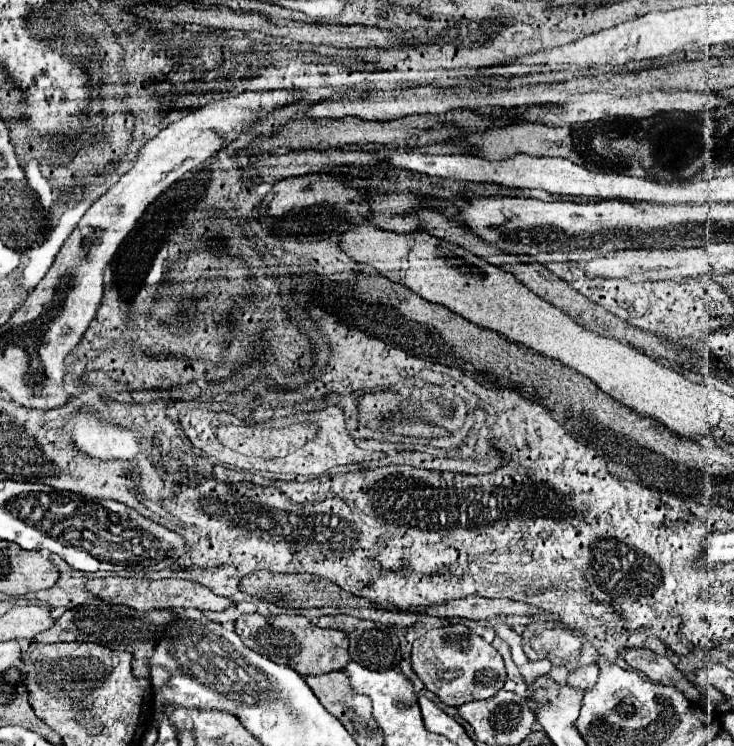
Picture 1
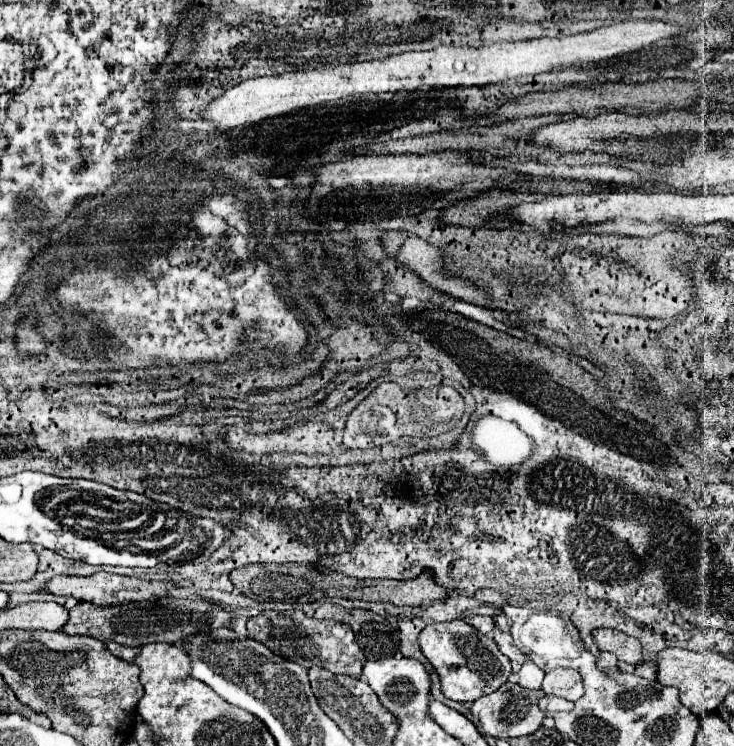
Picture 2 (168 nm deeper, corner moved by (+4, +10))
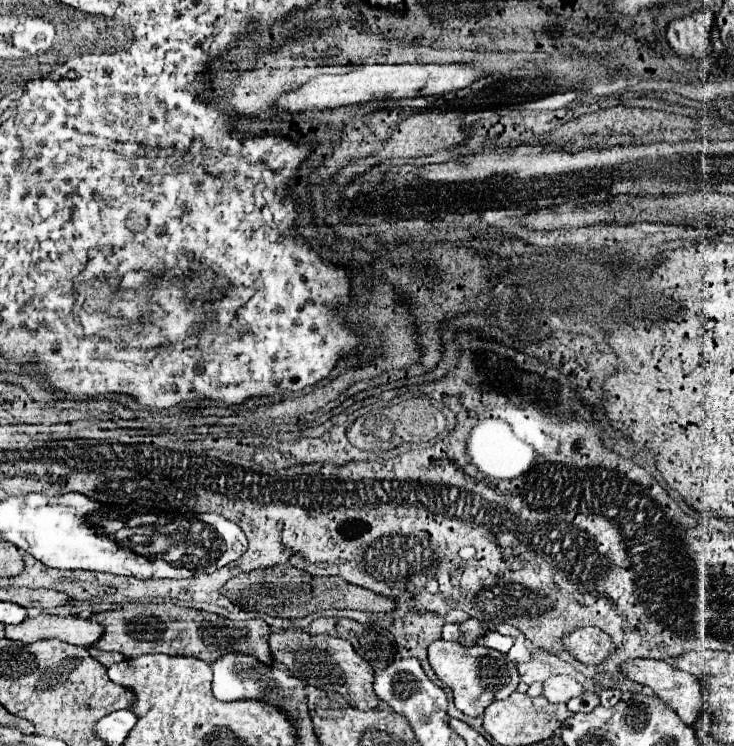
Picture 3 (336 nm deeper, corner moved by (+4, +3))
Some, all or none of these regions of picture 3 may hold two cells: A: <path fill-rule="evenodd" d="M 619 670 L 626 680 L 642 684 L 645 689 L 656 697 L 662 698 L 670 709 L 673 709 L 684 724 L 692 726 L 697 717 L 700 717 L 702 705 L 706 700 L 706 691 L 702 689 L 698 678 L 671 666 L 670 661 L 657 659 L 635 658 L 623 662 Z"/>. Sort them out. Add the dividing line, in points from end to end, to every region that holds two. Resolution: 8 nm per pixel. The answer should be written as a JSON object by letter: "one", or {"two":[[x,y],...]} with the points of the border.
{"A":"one"}

